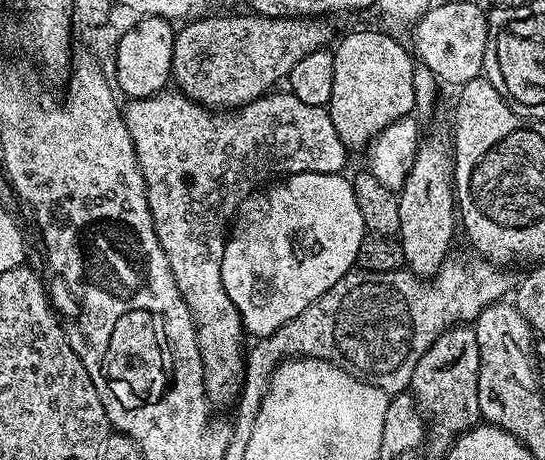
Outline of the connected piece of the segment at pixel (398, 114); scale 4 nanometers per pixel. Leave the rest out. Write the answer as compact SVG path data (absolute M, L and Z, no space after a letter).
M351 32L337 44L333 48L333 94L329 105L331 121L333 126L337 126L340 142L346 144L348 149L366 149L394 120L408 115L415 108L413 74L417 64L407 48L403 49L393 37L383 32Z

